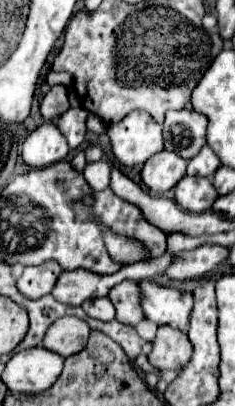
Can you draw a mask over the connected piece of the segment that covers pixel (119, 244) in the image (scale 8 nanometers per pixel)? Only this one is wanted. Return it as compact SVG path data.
M97 221L97 225L103 229L103 239L111 259L119 261L121 265L131 265L135 261L147 259L149 253L141 241L135 241L133 237L119 237L119 233L111 233L111 229L107 229L101 221Z

